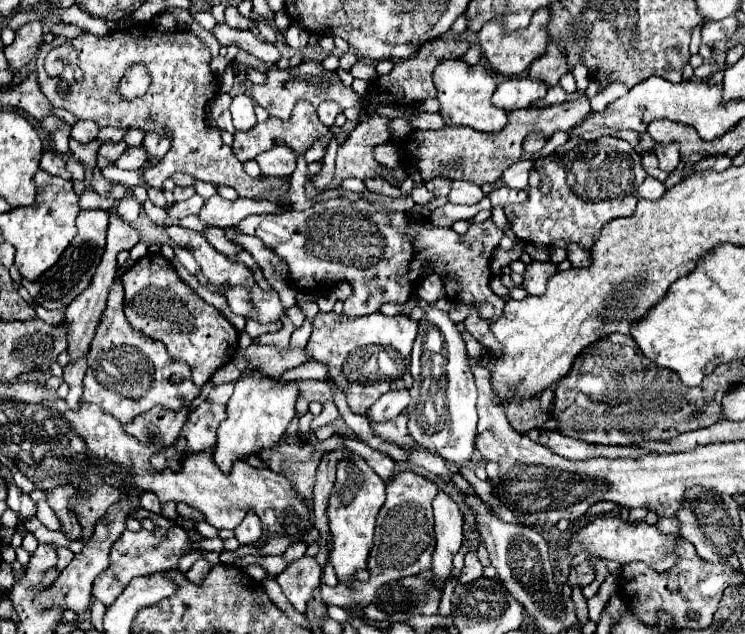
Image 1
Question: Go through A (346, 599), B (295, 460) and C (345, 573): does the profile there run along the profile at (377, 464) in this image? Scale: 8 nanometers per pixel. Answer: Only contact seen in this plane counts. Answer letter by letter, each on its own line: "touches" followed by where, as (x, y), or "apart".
A: touches (391, 477)
B: touches (345, 444)
C: touches (370, 466)

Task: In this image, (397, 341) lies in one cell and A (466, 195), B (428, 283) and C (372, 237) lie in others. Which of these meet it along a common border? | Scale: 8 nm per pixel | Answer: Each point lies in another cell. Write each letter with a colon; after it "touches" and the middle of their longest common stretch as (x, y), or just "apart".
A: apart
B: apart
C: touches (358, 315)

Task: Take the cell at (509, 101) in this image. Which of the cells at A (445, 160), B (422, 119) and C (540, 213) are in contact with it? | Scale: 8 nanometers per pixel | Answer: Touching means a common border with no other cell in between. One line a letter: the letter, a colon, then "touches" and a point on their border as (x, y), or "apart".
A: touches (520, 110)
B: apart
C: apart

